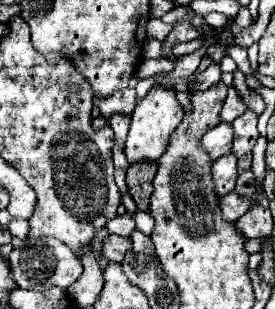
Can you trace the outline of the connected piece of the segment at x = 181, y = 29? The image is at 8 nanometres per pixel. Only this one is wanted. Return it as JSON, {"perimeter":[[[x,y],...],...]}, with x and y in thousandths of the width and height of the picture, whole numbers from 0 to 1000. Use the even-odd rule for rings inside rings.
{"perimeter":[[[680,71],[644,78],[644,84],[607,110],[607,123],[600,123],[593,142],[585,142],[593,181],[622,181],[622,162],[629,162],[636,142],[680,136],[680,129],[702,129],[702,123],[724,123],[724,117],[731,117],[731,110],[724,110],[724,97],[716,97],[709,84],[695,91],[695,78],[680,78]]]}

